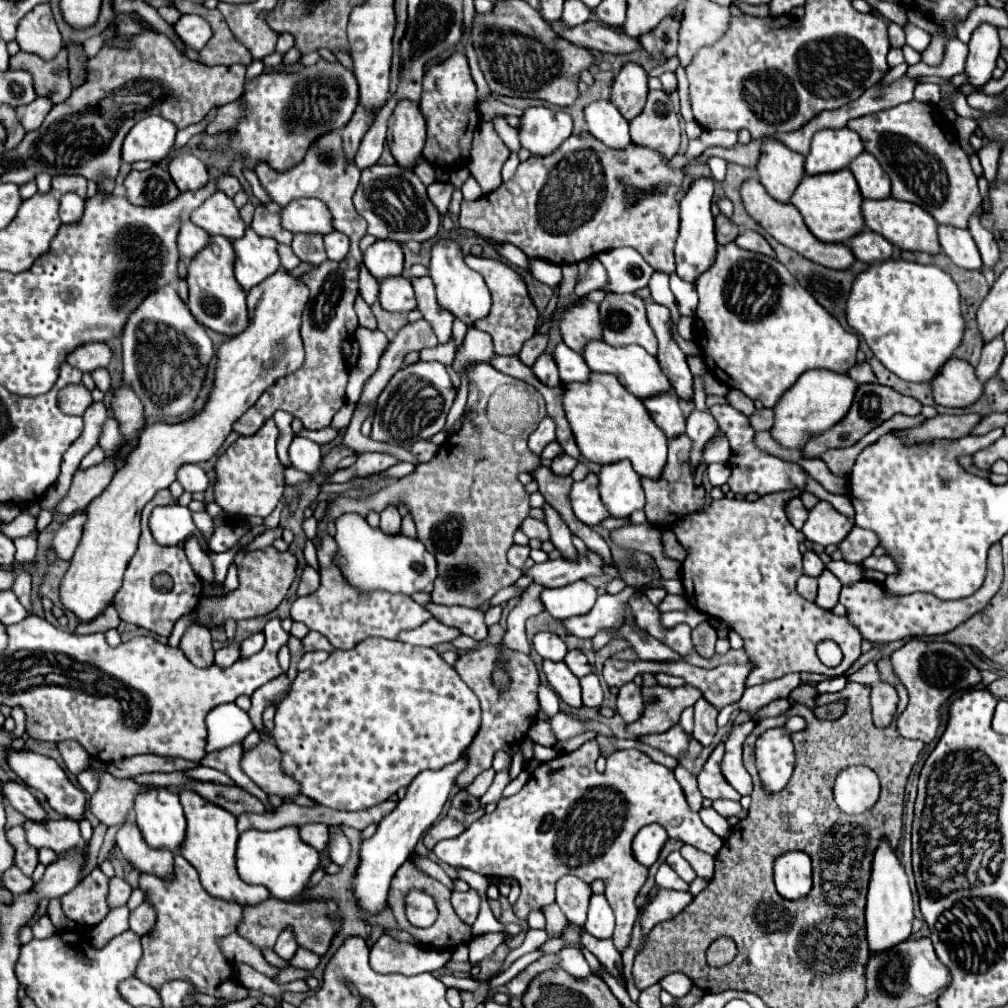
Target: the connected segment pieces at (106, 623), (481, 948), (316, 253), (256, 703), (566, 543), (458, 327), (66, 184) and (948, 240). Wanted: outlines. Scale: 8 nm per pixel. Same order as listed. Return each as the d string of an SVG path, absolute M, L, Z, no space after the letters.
M111 603L100 613L98 619L92 619L88 623L80 623L74 633L88 635L88 633L98 633L98 631L108 631L112 627L118 627L118 623L120 623L120 617L118 617L118 613L114 609L114 604Z
M503 932L500 933L487 933L484 935L474 937L469 947L469 961L471 964L475 964L483 960L494 952L496 947L500 943L506 941L506 935Z
M294 235L292 241L292 249L294 253L308 263L316 263L320 265L322 261L326 261L326 249L324 249L324 241L322 237L308 237L308 235Z
M286 673L278 675L274 681L262 685L262 689L256 689L252 693L252 697L250 697L252 699L252 709L248 711L248 715L250 715L250 719L252 719L252 723L258 731L265 731L262 722L264 709L270 707L270 705L276 705L276 699L282 697L284 693L290 693L290 679L288 679Z
M548 503L544 505L544 511L546 511L546 525L550 529L550 541L554 543L554 547L560 551L564 559L576 561L576 547L572 545L572 533L568 525L560 519L560 515Z
M455 318L452 327L452 336L456 341L456 348L459 349L460 345L462 345L464 337L467 333L468 327L458 318Z
M64 175L64 177L54 177L52 179L52 189L54 193L78 193L82 199L86 199L86 179L78 175Z
M940 225L938 227L940 235L940 245L942 251L962 269L980 269L982 259L978 253L978 247L974 239L970 237L970 231L950 227L950 225Z

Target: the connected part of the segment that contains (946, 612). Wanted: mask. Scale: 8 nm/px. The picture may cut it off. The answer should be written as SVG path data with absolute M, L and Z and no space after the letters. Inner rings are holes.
M1000 543L993 544L988 551L987 574L984 585L970 597L958 599L958 601L940 601L938 597L930 593L910 593L910 595L892 595L888 589L884 589L878 581L858 581L852 585L844 585L840 593L840 603L846 607L846 619L862 633L862 639L870 643L890 643L898 639L908 637L928 637L928 635L940 635L948 633L960 623L964 623L968 617L972 617L976 611L982 611L982 607L996 595L1000 589L1004 577L1004 565Z

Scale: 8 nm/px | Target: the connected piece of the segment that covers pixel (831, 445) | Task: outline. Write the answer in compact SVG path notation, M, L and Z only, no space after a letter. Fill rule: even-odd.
M866 383L866 385L858 385L856 395L854 395L854 403L848 411L848 415L834 425L832 429L828 429L826 433L818 435L818 439L812 439L806 447L804 447L804 457L806 459L818 459L822 453L830 451L830 449L844 449L844 447L852 447L856 445L866 433L870 433L874 427L878 427L880 423L888 421L892 415L896 413L904 413L904 415L918 415L922 411L922 403L914 397L908 395L900 395L894 389L880 385L880 383Z

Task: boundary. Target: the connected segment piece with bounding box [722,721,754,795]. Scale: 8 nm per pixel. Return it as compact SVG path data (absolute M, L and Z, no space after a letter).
M754 721L736 725L726 739L726 755L722 759L722 773L726 781L740 793L740 795L750 795L752 793L752 777L748 775L744 763L742 763L742 745L744 739L752 733Z

